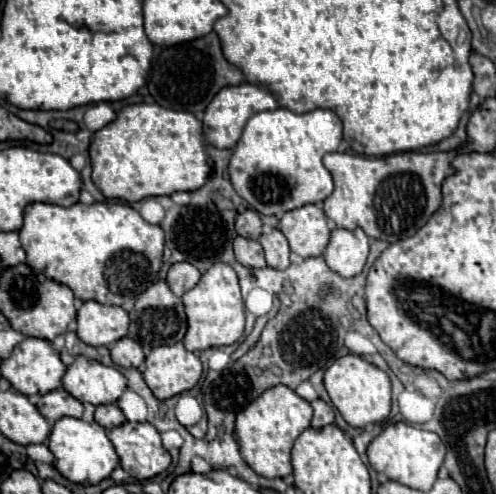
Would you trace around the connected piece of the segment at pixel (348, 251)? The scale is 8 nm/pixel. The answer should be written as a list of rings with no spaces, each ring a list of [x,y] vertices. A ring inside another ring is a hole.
[[[334,229],[322,257],[326,265],[340,277],[354,277],[362,273],[362,267],[366,263],[368,237],[362,229]]]

